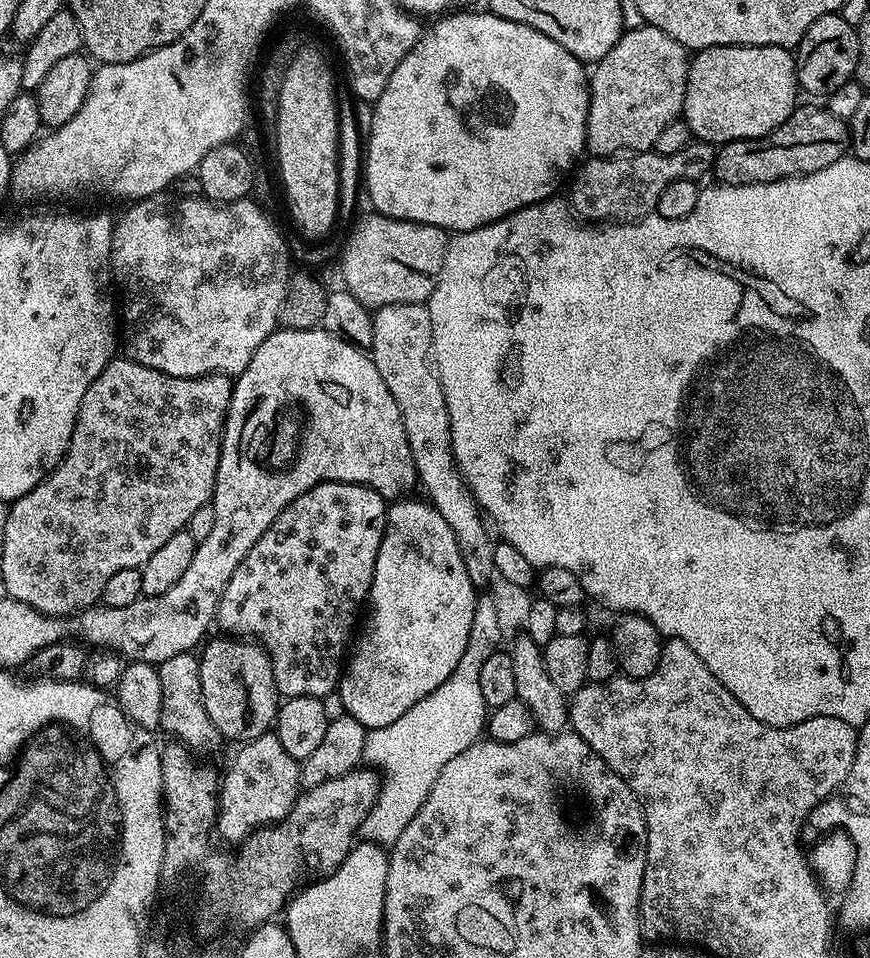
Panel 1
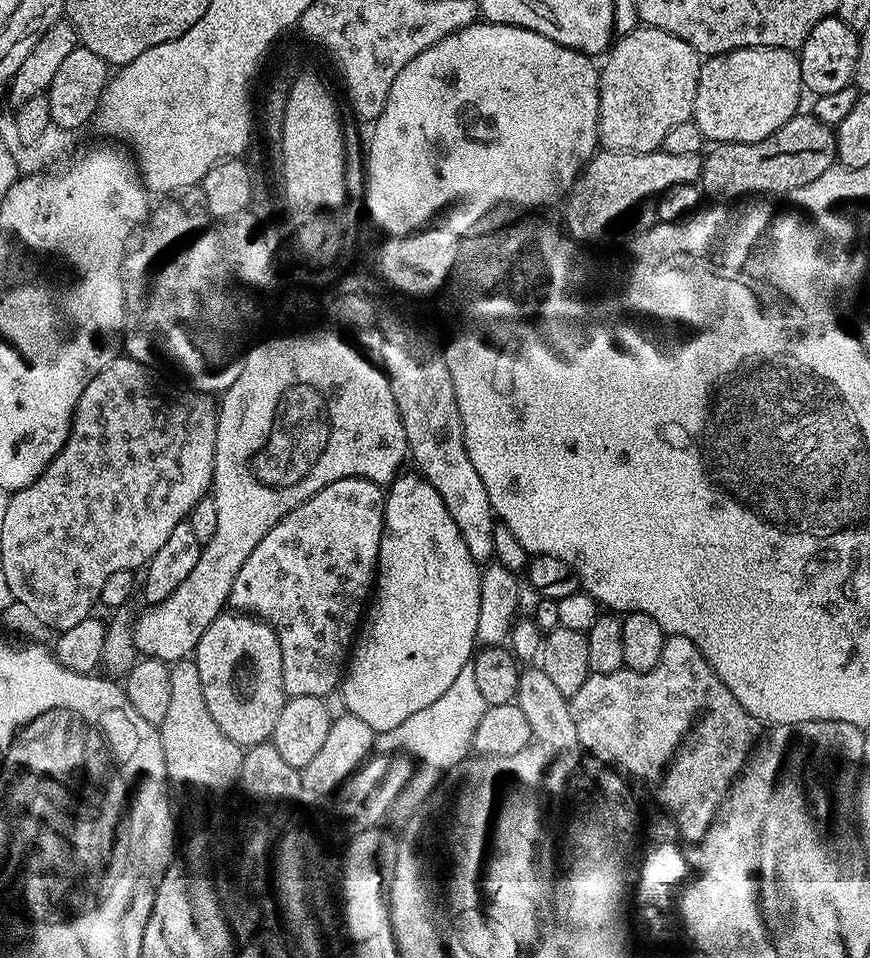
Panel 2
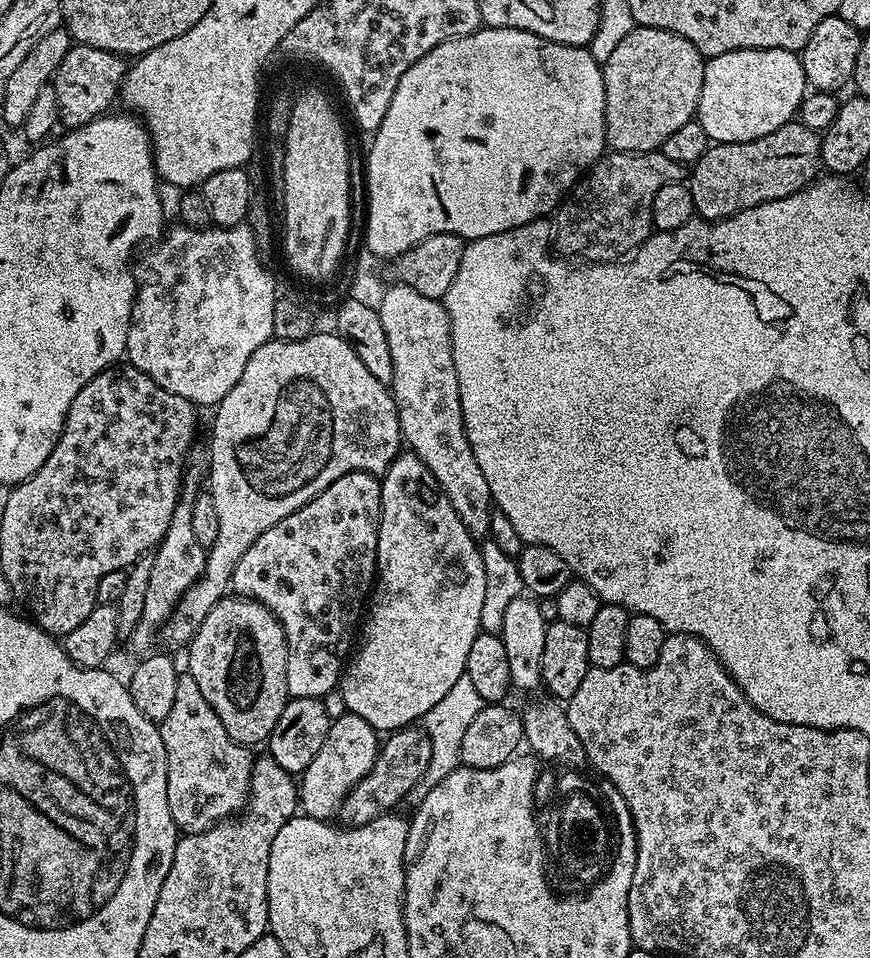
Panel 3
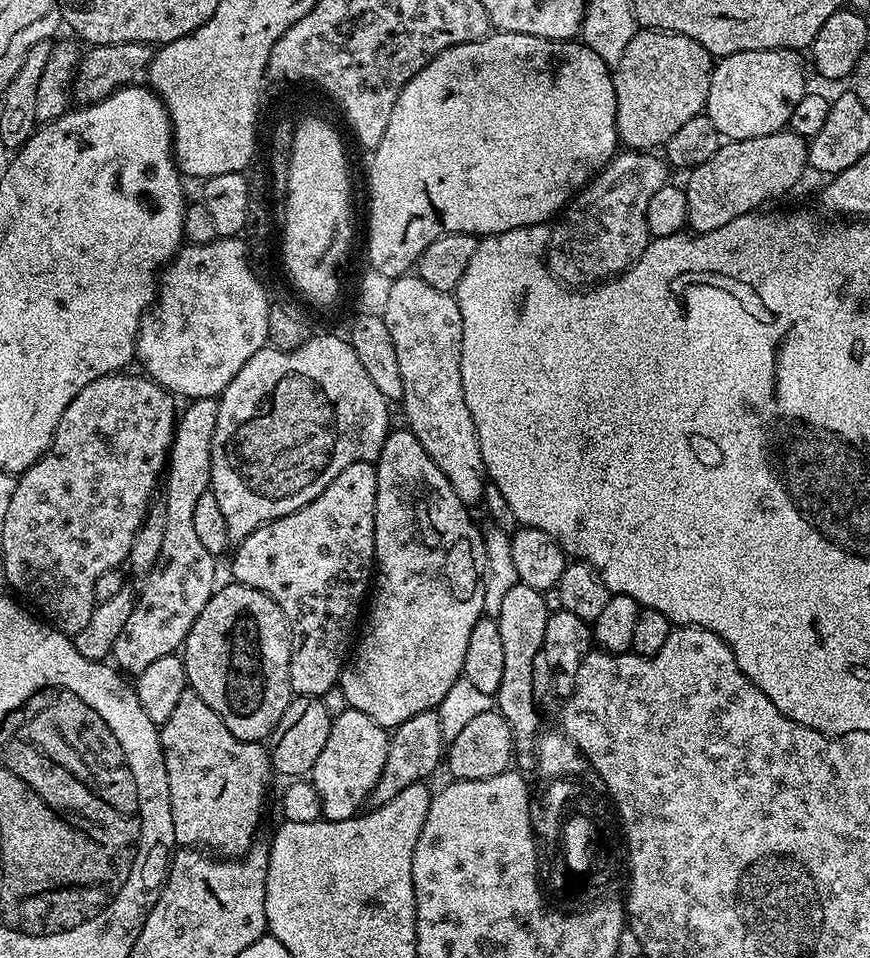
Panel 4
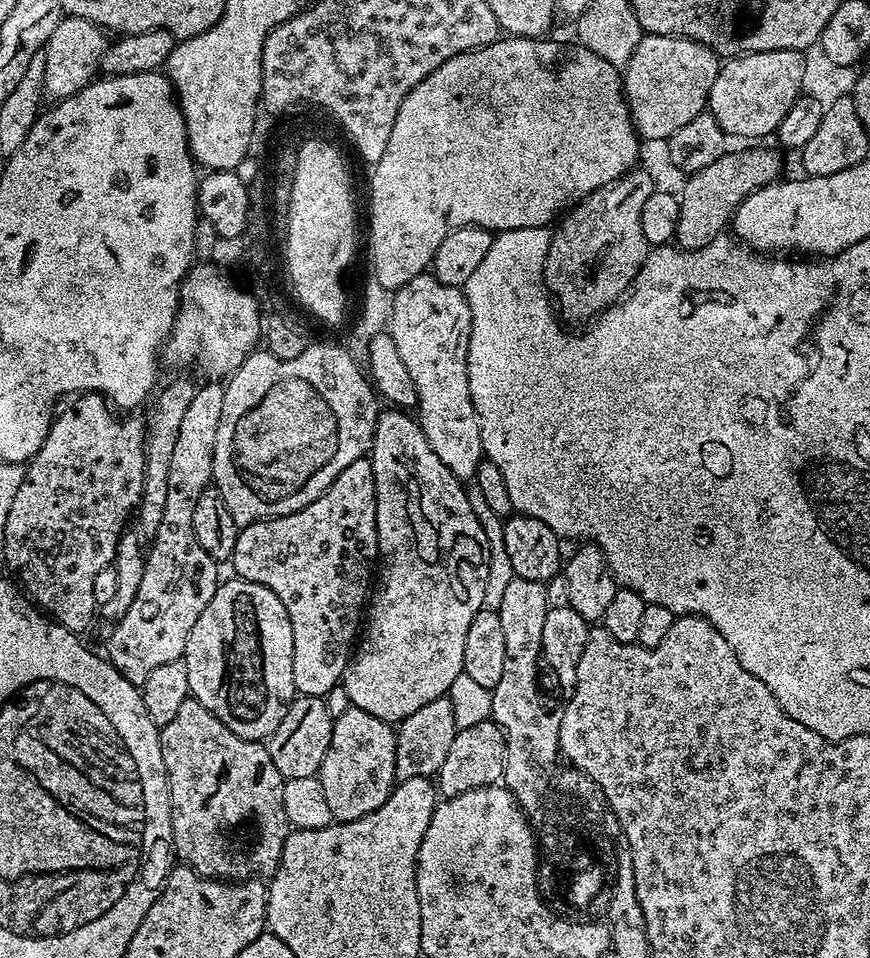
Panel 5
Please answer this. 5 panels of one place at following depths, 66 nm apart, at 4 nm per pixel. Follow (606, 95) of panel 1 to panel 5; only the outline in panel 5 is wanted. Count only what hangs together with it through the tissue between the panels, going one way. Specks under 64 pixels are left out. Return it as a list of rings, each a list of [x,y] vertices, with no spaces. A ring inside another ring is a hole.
[[[641,35],[630,62],[622,70],[628,113],[632,115],[632,125],[641,141],[666,142],[674,134],[674,130],[682,130],[686,122],[698,118],[698,114],[707,109],[710,86],[714,86],[714,78],[718,78],[721,63],[721,57],[716,55],[716,51],[687,36]]]

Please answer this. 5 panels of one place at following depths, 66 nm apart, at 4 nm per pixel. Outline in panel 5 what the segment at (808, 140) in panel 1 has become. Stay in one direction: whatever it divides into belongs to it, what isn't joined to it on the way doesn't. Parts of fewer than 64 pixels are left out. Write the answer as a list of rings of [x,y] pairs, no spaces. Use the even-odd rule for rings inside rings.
[[[744,146],[741,152],[725,151],[723,156],[718,158],[718,162],[710,162],[706,170],[698,170],[687,177],[684,189],[679,189],[680,213],[678,214],[678,230],[676,231],[675,243],[679,247],[701,248],[706,246],[711,240],[715,240],[729,227],[732,215],[736,213],[736,207],[747,198],[754,190],[762,186],[772,184],[775,180],[781,179],[780,156],[781,153],[775,147],[772,148],[752,148],[756,146]]]

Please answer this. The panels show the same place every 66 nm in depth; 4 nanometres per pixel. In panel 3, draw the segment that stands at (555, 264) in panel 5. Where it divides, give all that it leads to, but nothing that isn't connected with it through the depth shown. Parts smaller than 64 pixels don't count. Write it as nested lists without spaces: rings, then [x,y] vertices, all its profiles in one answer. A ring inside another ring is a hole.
[[[659,150],[609,151],[580,177],[570,195],[556,209],[555,251],[561,257],[590,264],[610,264],[635,253],[654,231],[654,194],[658,194],[662,186],[677,183],[685,172],[685,165],[670,162]]]

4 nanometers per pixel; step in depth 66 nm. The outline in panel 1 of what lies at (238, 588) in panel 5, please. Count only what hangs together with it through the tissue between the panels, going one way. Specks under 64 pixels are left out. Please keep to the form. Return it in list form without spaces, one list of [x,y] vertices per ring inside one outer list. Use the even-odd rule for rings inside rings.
[[[209,639],[203,645],[204,653],[198,656],[206,714],[210,714],[210,722],[225,741],[253,740],[273,727],[278,711],[272,663],[264,649],[251,639],[220,639],[224,640]]]

